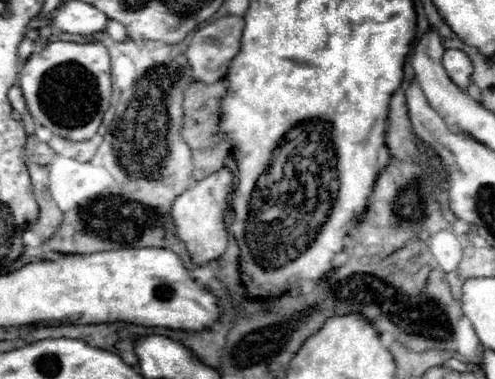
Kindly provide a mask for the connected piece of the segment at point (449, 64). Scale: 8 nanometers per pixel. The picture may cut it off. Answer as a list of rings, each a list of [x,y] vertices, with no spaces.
[[[447,49],[443,55],[443,67],[447,75],[453,79],[453,83],[457,83],[457,87],[467,91],[473,75],[473,63],[467,57],[467,53],[459,49]]]

